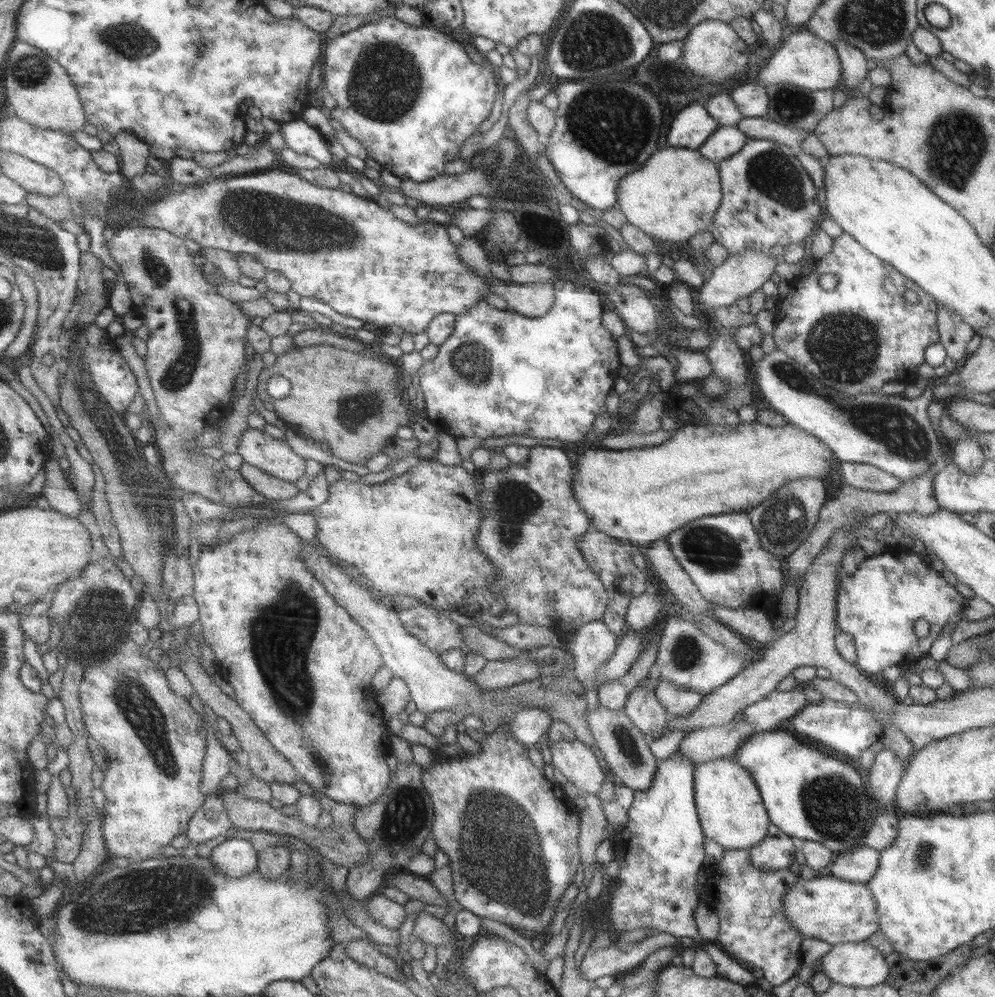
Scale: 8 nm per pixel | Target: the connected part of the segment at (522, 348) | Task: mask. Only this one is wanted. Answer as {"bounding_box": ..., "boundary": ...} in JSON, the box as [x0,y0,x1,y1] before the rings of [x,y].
{"bounding_box":[420,277,622,443],"boundary":[[[566,277],[560,278],[554,282],[556,286],[556,306],[542,318],[530,318],[525,314],[518,314],[512,310],[500,310],[491,302],[482,299],[473,309],[457,315],[456,332],[443,344],[442,350],[437,359],[427,361],[420,372],[421,388],[426,399],[427,408],[425,416],[430,418],[431,422],[442,432],[461,437],[478,437],[482,439],[506,437],[510,435],[523,435],[537,439],[554,439],[567,443],[580,442],[586,436],[586,432],[592,430],[592,422],[600,413],[606,411],[606,398],[614,388],[616,376],[622,368],[618,360],[618,348],[616,341],[609,330],[602,326],[602,300],[597,291],[582,286],[568,280]]]}

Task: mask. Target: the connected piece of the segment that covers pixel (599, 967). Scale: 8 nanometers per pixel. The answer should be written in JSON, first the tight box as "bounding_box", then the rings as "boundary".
{"bounding_box":[580,933,678,981],"boundary":[[[656,933],[641,942],[628,946],[612,944],[609,948],[596,951],[590,947],[581,962],[580,970],[585,979],[595,981],[602,976],[619,977],[640,966],[652,951],[673,947],[678,938],[667,933]]]}

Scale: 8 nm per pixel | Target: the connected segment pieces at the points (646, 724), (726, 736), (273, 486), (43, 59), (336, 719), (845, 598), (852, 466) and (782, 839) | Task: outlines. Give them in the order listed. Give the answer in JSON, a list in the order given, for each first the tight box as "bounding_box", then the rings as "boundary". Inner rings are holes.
[{"bounding_box":[623,684,669,740],"boundary":[[[639,684],[628,695],[623,711],[649,740],[664,736],[663,728],[669,721],[669,715],[657,699],[655,691],[645,689]]]},{"bounding_box":[677,720,756,766],"boundary":[[[745,720],[731,721],[724,726],[699,728],[684,735],[677,752],[698,766],[717,758],[733,757],[740,743],[752,733],[756,733],[755,728]]]},{"bounding_box":[241,462,301,500],"boundary":[[[248,462],[242,465],[241,472],[248,482],[252,483],[268,500],[294,500],[301,493],[298,484],[278,478],[274,474],[268,474],[262,468],[252,466]]]},{"bounding_box":[5,39,90,132],"boundary":[[[19,39],[5,67],[9,110],[34,126],[76,132],[90,123],[75,79],[53,54]]]},{"bounding_box":[195,522,394,806],"boundary":[[[263,522],[250,533],[235,536],[230,543],[205,549],[200,555],[195,567],[196,590],[195,597],[201,608],[201,620],[198,628],[205,636],[215,654],[219,672],[226,675],[229,688],[239,703],[252,715],[252,718],[262,727],[274,746],[283,752],[301,772],[302,778],[319,792],[329,798],[344,802],[344,804],[358,804],[370,806],[374,804],[391,786],[394,774],[388,764],[389,750],[392,745],[392,731],[388,724],[388,716],[379,703],[378,693],[372,688],[372,680],[384,668],[385,658],[383,650],[377,645],[372,635],[350,614],[347,608],[340,604],[328,587],[309,569],[308,563],[303,560],[306,547],[298,533],[283,522]]]},{"bounding_box":[836,550,969,675],"boundary":[[[912,550],[905,556],[883,552],[872,557],[863,557],[855,572],[840,573],[837,582],[836,622],[840,631],[851,634],[855,642],[858,669],[864,670],[864,674],[883,675],[888,666],[896,664],[902,667],[904,664],[912,664],[920,656],[929,654],[930,646],[942,635],[945,624],[956,624],[961,620],[959,610],[968,605],[969,599],[944,579],[944,573],[932,569],[925,557],[918,556]],[[919,618],[926,619],[931,625],[931,630],[925,638],[914,634],[914,622]]]},{"bounding_box":[840,462,902,493],"boundary":[[[842,462],[840,470],[844,483],[860,490],[891,493],[902,484],[900,479],[868,464]]]},{"bounding_box":[750,832,797,873],"boundary":[[[785,832],[769,835],[762,842],[750,848],[751,863],[760,871],[774,873],[774,871],[789,869],[796,858],[797,844]]]}]

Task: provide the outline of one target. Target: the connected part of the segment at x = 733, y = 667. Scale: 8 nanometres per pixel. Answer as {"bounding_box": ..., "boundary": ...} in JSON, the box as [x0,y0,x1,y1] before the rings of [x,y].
{"bounding_box":[655,615,750,694],"boundary":[[[676,615],[666,618],[662,626],[656,658],[655,665],[661,671],[662,679],[700,694],[710,694],[750,664],[745,656],[732,654],[712,640],[696,623]]]}

